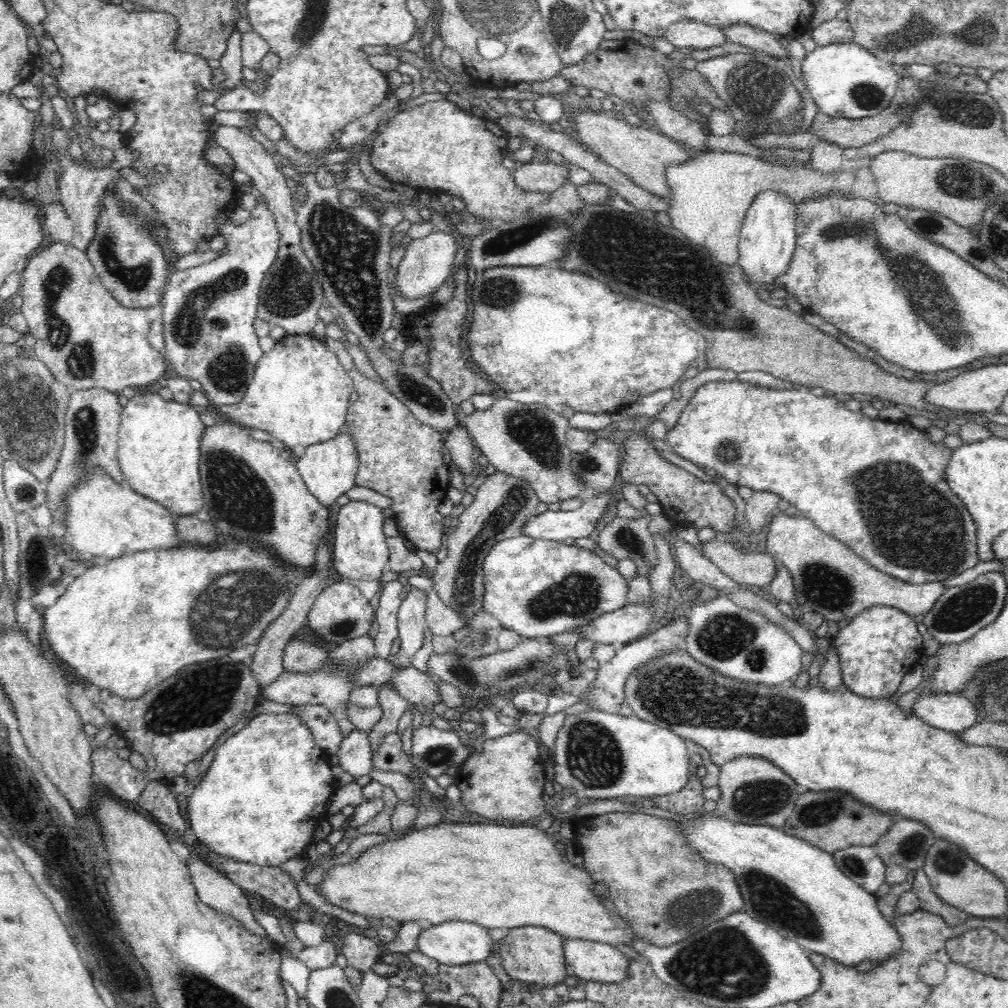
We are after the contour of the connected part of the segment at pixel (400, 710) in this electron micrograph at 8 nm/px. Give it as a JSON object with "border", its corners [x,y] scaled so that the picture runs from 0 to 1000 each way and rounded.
{"border":[[[387,678],[375,683],[376,699],[379,701],[379,714],[374,716],[365,727],[368,743],[375,744],[375,738],[381,734],[381,730],[395,724],[397,710],[409,700]]]}

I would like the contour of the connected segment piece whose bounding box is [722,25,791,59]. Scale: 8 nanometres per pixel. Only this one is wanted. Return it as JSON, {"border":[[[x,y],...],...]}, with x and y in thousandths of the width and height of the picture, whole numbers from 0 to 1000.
{"border":[[[727,25],[716,30],[721,43],[734,44],[742,51],[751,51],[770,59],[785,57],[783,50],[771,40],[770,36],[755,30],[752,26]]]}

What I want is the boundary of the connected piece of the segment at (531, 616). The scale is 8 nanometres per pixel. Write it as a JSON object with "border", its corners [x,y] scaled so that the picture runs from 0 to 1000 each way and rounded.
{"border":[[[512,531],[493,538],[479,559],[481,589],[479,606],[494,615],[499,624],[506,624],[518,633],[545,633],[565,628],[590,617],[594,611],[623,600],[623,578],[612,564],[603,562],[589,548],[568,538],[540,536],[524,531]]]}

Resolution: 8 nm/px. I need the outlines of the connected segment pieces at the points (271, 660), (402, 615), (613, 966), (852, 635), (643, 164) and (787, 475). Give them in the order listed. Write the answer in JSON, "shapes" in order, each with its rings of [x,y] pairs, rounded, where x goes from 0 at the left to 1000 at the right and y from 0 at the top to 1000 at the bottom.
{"shapes":[[[[319,536],[317,543],[314,545],[313,559],[310,562],[308,567],[304,567],[304,572],[301,573],[299,579],[296,580],[295,585],[288,592],[286,601],[282,607],[266,621],[266,624],[259,631],[256,642],[250,650],[250,658],[247,661],[250,672],[254,674],[255,682],[261,685],[270,676],[273,676],[278,669],[282,667],[282,660],[280,660],[280,651],[282,651],[282,643],[286,635],[294,630],[298,625],[303,622],[306,615],[307,605],[310,603],[313,592],[323,583],[325,577],[325,569],[327,561],[330,560],[330,551],[327,548],[326,538]]],[[[412,578],[397,600],[395,631],[398,635],[396,647],[384,654],[392,663],[405,663],[409,660],[411,649],[419,643],[422,624],[424,589]]],[[[560,933],[560,950],[564,963],[576,974],[617,975],[626,966],[626,952],[599,935]]],[[[864,601],[850,610],[839,622],[832,625],[825,636],[833,655],[836,679],[845,687],[859,692],[882,691],[891,685],[895,673],[913,657],[913,652],[917,649],[917,631],[911,627],[906,612],[887,601]]],[[[576,105],[575,111],[566,111],[567,121],[571,123],[571,131],[577,139],[577,144],[601,163],[612,167],[635,187],[644,188],[647,192],[662,196],[665,185],[661,184],[659,169],[663,163],[679,163],[687,158],[675,142],[662,136],[644,125],[627,125],[621,119],[610,118]]],[[[728,376],[727,378],[706,378],[693,383],[682,402],[675,408],[670,423],[660,431],[660,438],[679,456],[683,456],[692,463],[706,464],[722,479],[734,483],[744,483],[748,487],[771,489],[776,496],[788,501],[793,506],[794,512],[805,515],[812,525],[826,532],[829,536],[837,538],[837,541],[845,545],[859,559],[891,575],[907,579],[934,577],[938,575],[940,571],[952,569],[955,565],[960,565],[972,558],[969,552],[969,521],[956,498],[943,486],[938,476],[938,470],[937,470],[946,445],[938,443],[936,438],[925,439],[917,427],[906,424],[901,418],[885,419],[862,415],[854,407],[843,408],[837,400],[827,394],[807,392],[801,384],[771,387]]]]}

